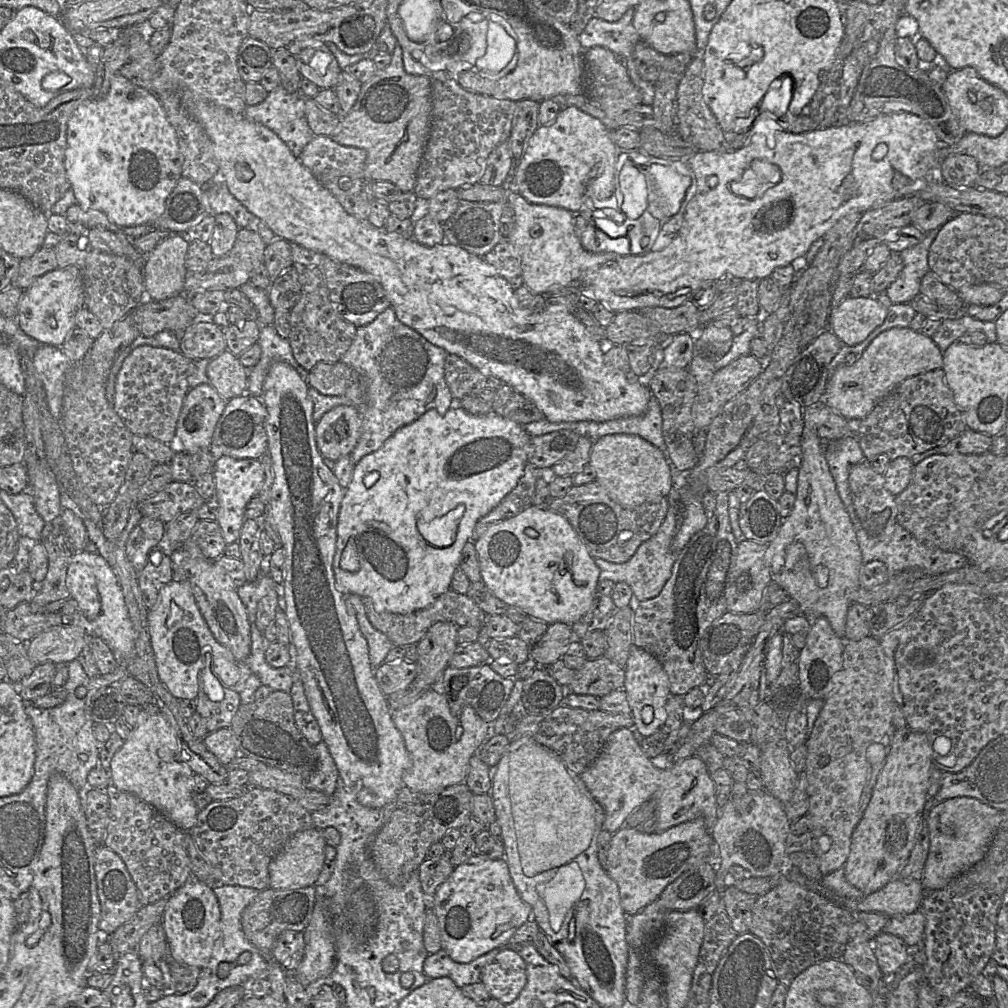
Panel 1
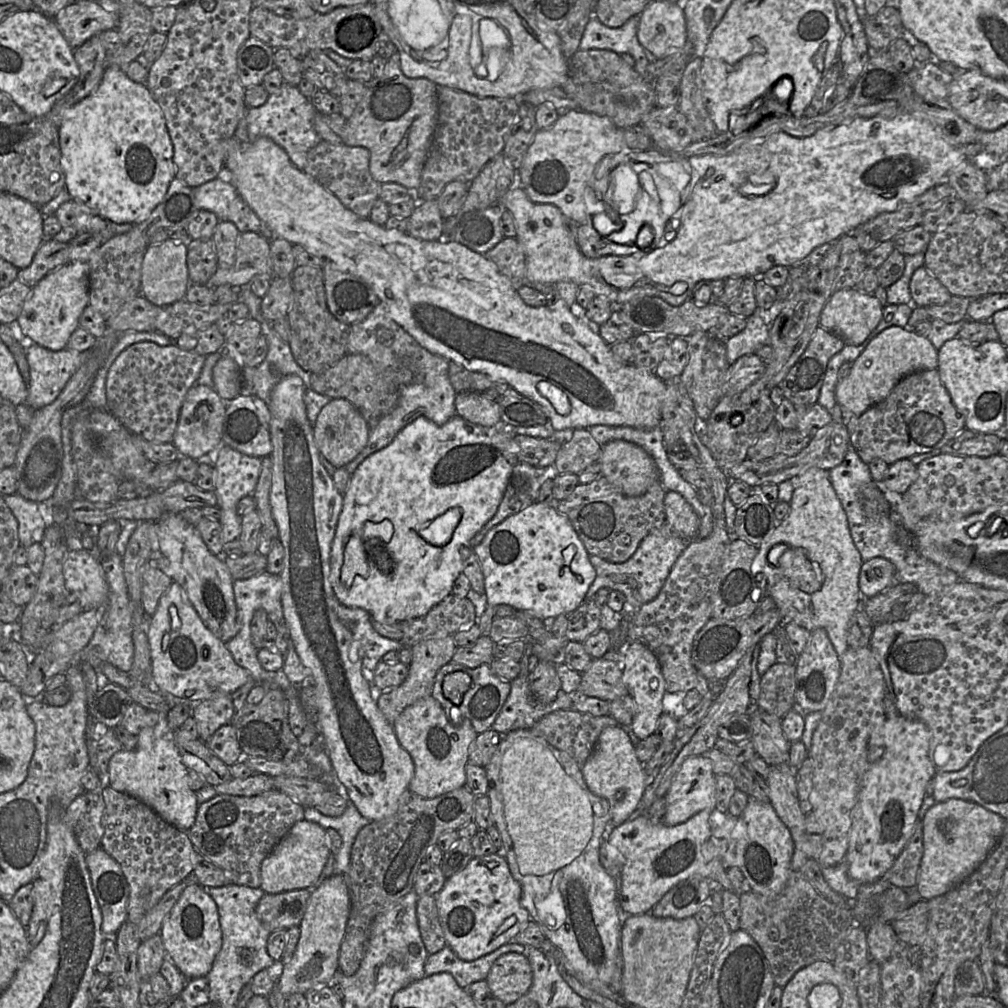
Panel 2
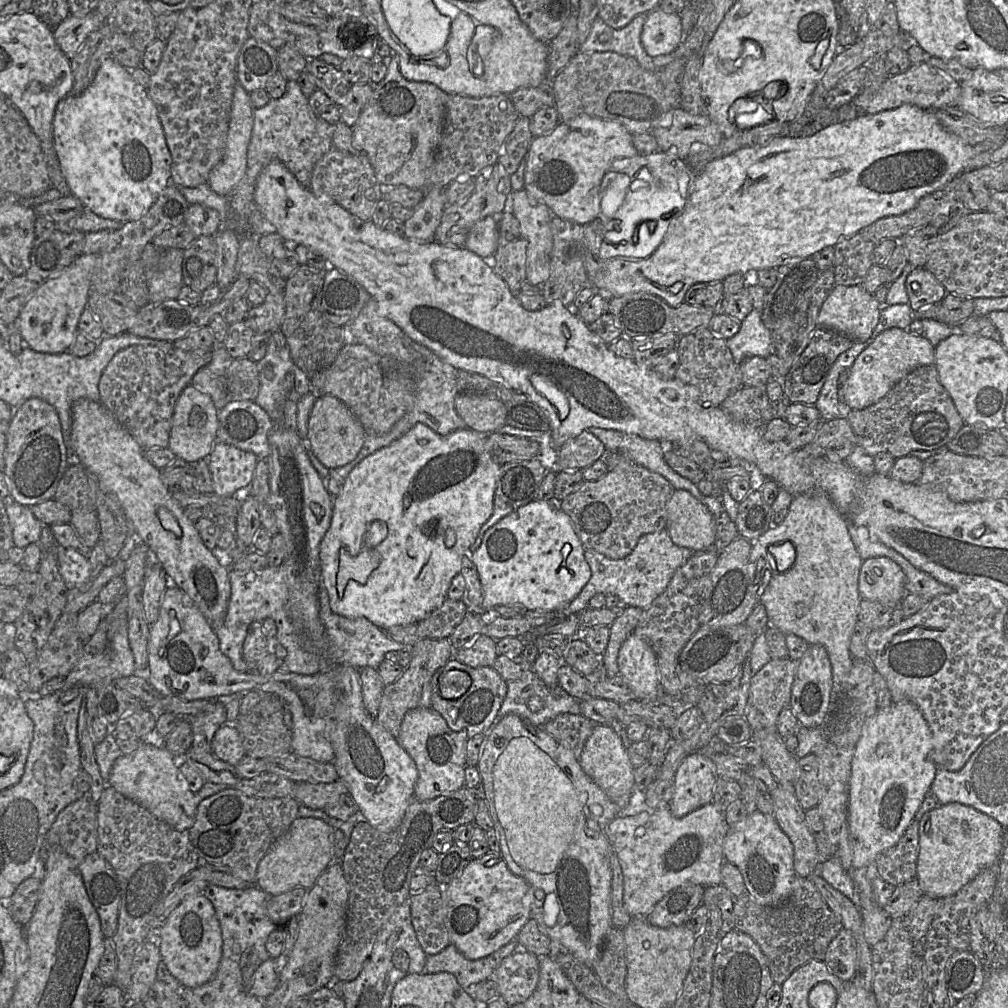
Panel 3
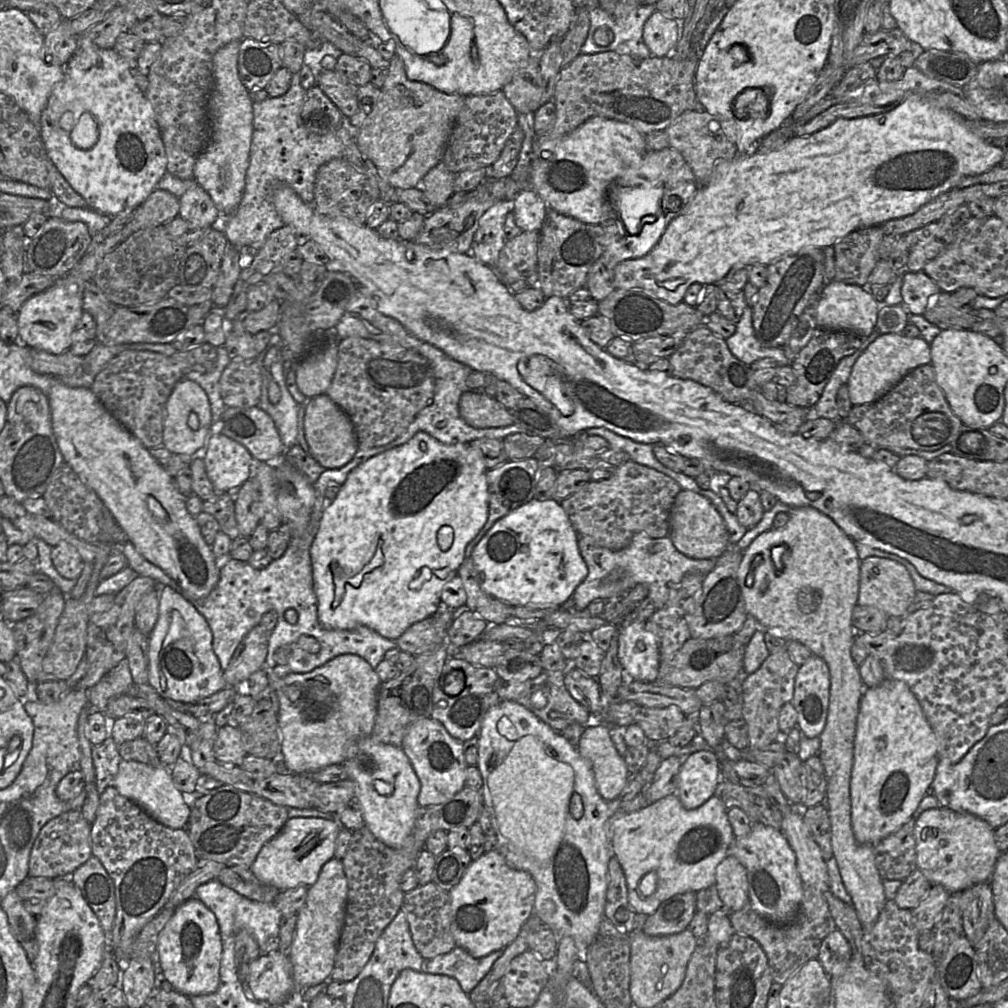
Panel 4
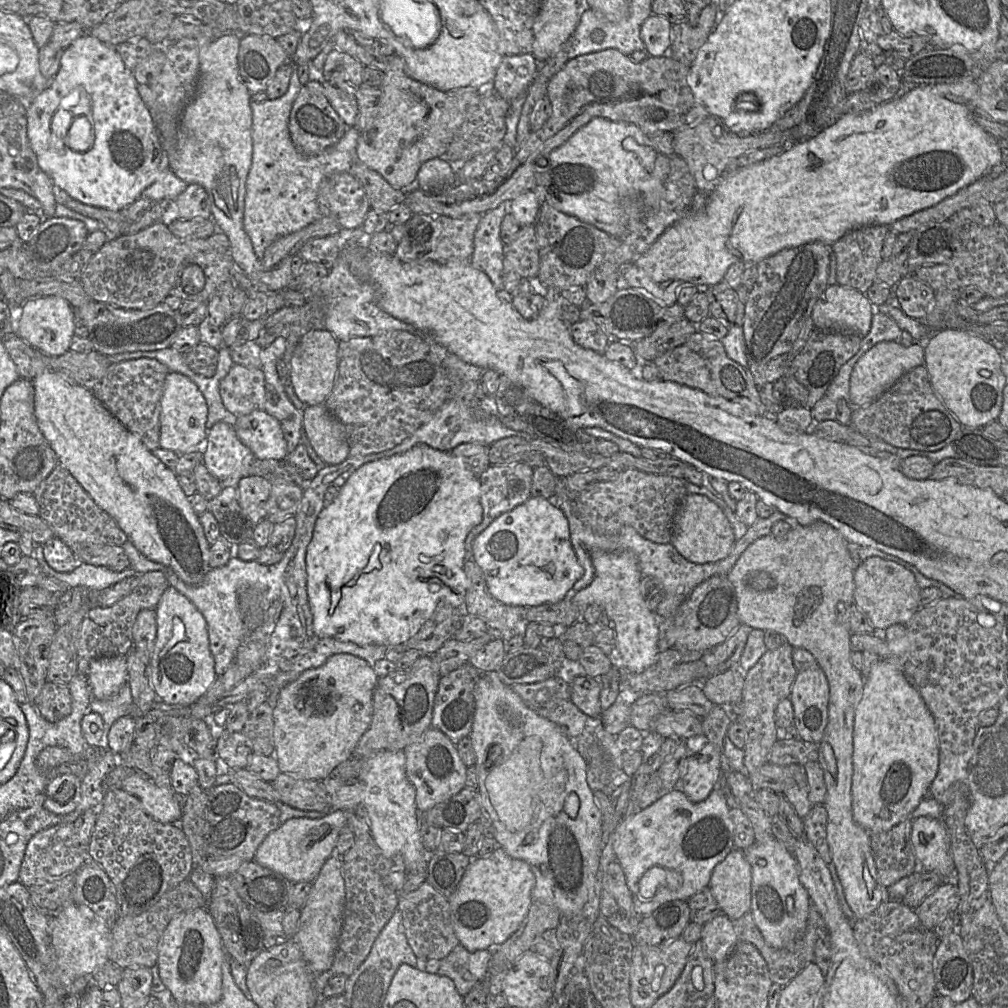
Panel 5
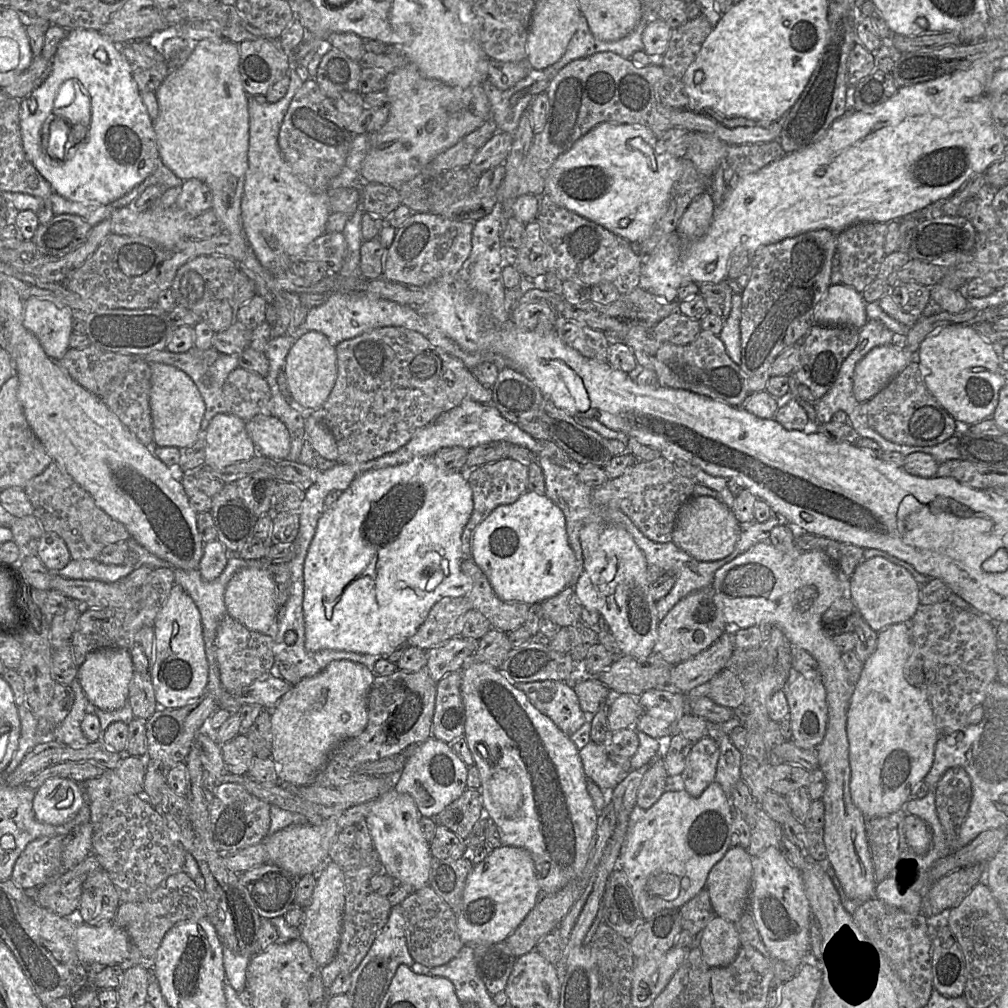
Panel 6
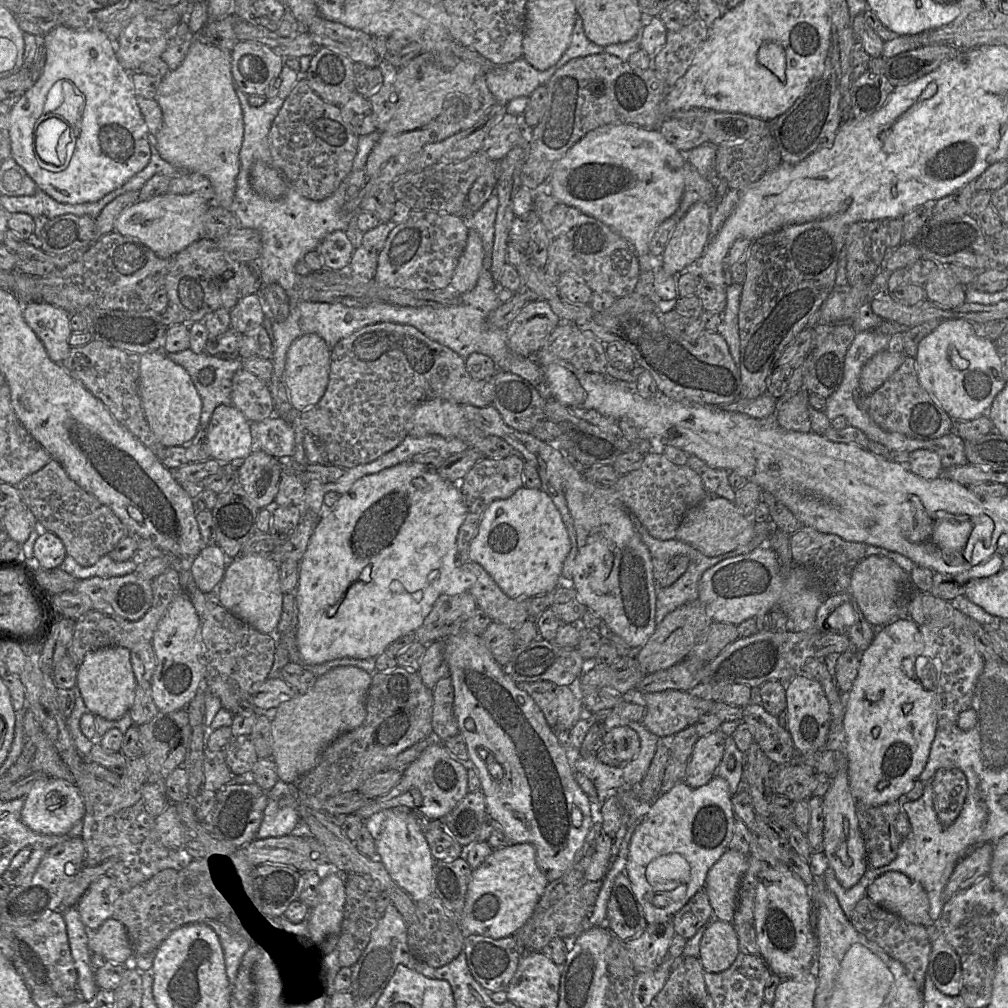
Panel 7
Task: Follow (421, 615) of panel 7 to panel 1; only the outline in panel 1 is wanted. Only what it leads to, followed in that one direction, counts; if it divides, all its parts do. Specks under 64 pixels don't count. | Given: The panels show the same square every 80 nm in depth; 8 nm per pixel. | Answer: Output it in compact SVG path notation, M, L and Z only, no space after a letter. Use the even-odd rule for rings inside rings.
M455 403L444 415L435 409L426 411L411 424L398 429L378 450L365 455L354 465L338 514L332 569L339 590L343 594L369 598L375 610L392 614L405 615L431 605L451 588L462 549L471 539L478 520L495 508L522 477L528 463L529 440L530 435L522 425L494 411L472 415ZM374 471L379 473L379 478L371 487L366 487L364 477ZM459 504L464 505L465 511L453 543L447 547L430 545L417 529L418 520L429 523Z

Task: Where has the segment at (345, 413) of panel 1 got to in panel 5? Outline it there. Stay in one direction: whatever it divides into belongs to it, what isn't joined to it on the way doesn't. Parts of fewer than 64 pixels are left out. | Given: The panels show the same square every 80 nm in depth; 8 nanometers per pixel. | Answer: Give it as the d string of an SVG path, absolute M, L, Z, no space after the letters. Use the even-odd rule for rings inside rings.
M324 404L307 406L303 410L303 426L308 441L311 443L314 451L327 465L340 464L350 456L346 428L338 419L330 414Z

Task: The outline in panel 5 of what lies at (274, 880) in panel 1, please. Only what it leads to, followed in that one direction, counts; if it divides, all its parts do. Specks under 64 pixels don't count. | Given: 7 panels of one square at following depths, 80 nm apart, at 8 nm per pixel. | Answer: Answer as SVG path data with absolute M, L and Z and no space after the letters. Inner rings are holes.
M331 811L321 819L292 818L271 832L258 847L254 861L263 867L284 875L293 883L310 882L317 878L325 861L334 855L341 830L347 826L347 811Z

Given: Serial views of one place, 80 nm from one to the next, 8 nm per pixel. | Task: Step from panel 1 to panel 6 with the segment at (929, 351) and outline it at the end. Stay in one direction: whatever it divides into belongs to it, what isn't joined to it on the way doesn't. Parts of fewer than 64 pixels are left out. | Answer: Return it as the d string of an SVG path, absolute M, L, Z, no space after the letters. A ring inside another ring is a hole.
M892 344L871 349L857 364L853 374L853 394L859 403L875 396L888 382L905 369L911 362L917 362L917 352L912 353L905 346L899 348Z

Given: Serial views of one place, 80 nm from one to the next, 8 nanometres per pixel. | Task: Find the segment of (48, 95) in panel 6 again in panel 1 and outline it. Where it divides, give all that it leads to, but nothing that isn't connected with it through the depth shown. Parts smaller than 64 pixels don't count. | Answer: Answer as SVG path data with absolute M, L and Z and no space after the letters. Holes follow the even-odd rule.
M120 73L111 81L111 87L107 96L102 100L91 100L82 103L73 112L67 127L67 144L65 150L64 165L70 189L74 192L77 204L84 209L98 210L103 212L114 224L120 228L136 225L150 224L164 211L165 201L182 177L183 156L180 152L177 135L166 117L166 113L158 98L148 89L143 88L131 80L123 77Z

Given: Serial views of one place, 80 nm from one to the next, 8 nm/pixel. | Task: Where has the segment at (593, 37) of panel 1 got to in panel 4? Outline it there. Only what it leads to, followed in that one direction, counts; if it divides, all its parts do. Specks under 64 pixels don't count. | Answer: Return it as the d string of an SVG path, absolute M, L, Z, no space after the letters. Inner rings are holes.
M618 2L614 10L610 11L606 11L598 6L589 10L590 27L580 53L595 54L613 51L641 59L654 58L655 56L650 52L643 40L644 24L654 11L655 6L652 4L633 5L626 2ZM598 28L609 29L613 32L613 41L609 45L599 46L594 42L594 33Z

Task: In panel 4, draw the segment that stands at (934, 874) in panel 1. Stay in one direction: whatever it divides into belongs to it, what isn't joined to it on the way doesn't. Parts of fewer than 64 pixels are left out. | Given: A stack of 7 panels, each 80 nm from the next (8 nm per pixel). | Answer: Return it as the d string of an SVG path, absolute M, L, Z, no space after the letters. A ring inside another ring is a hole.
M942 806L926 810L914 827L917 867L932 885L941 885L950 894L988 882L1001 854L995 842L995 830L971 813L955 812Z

